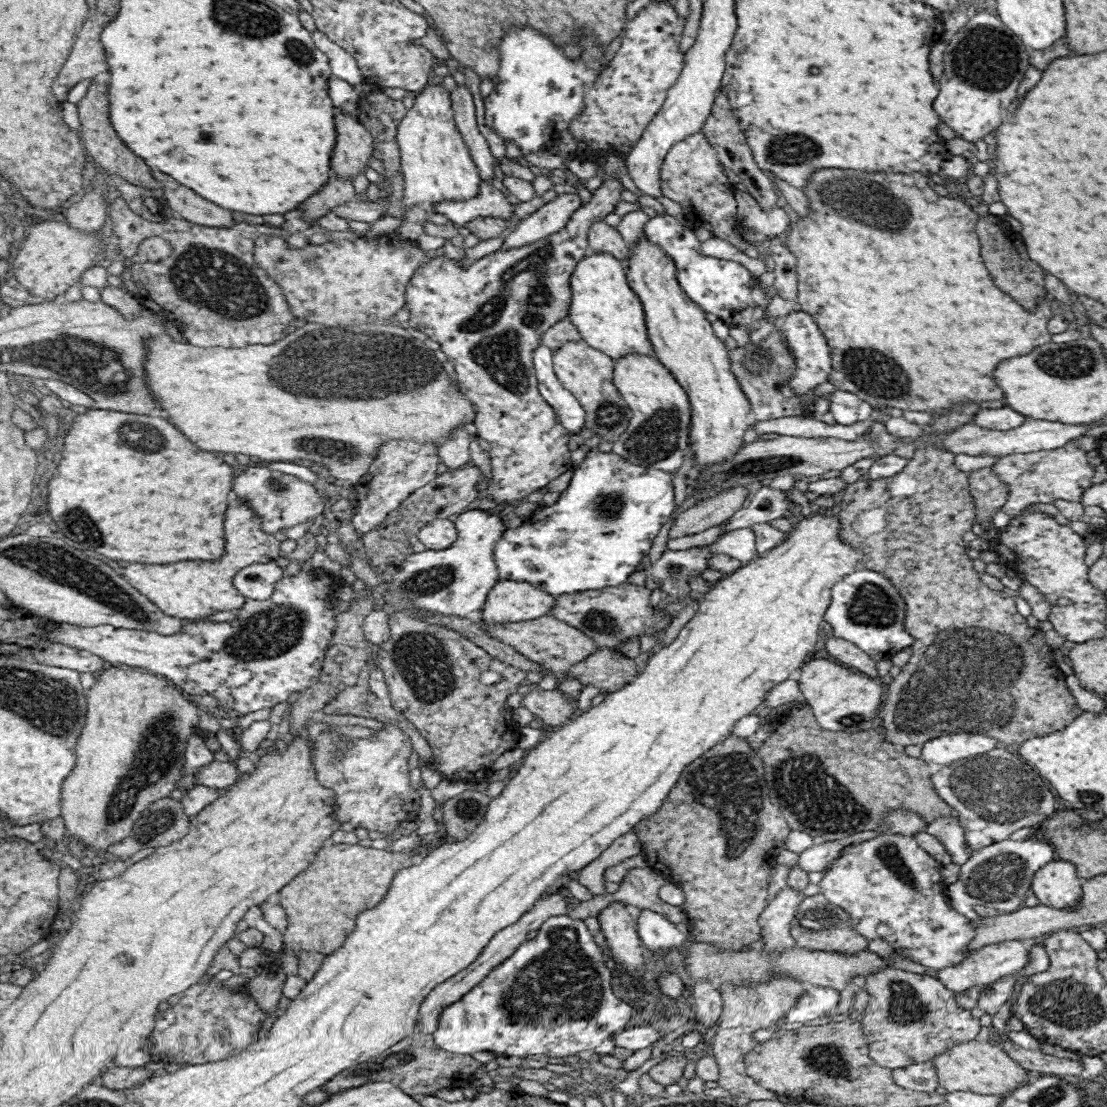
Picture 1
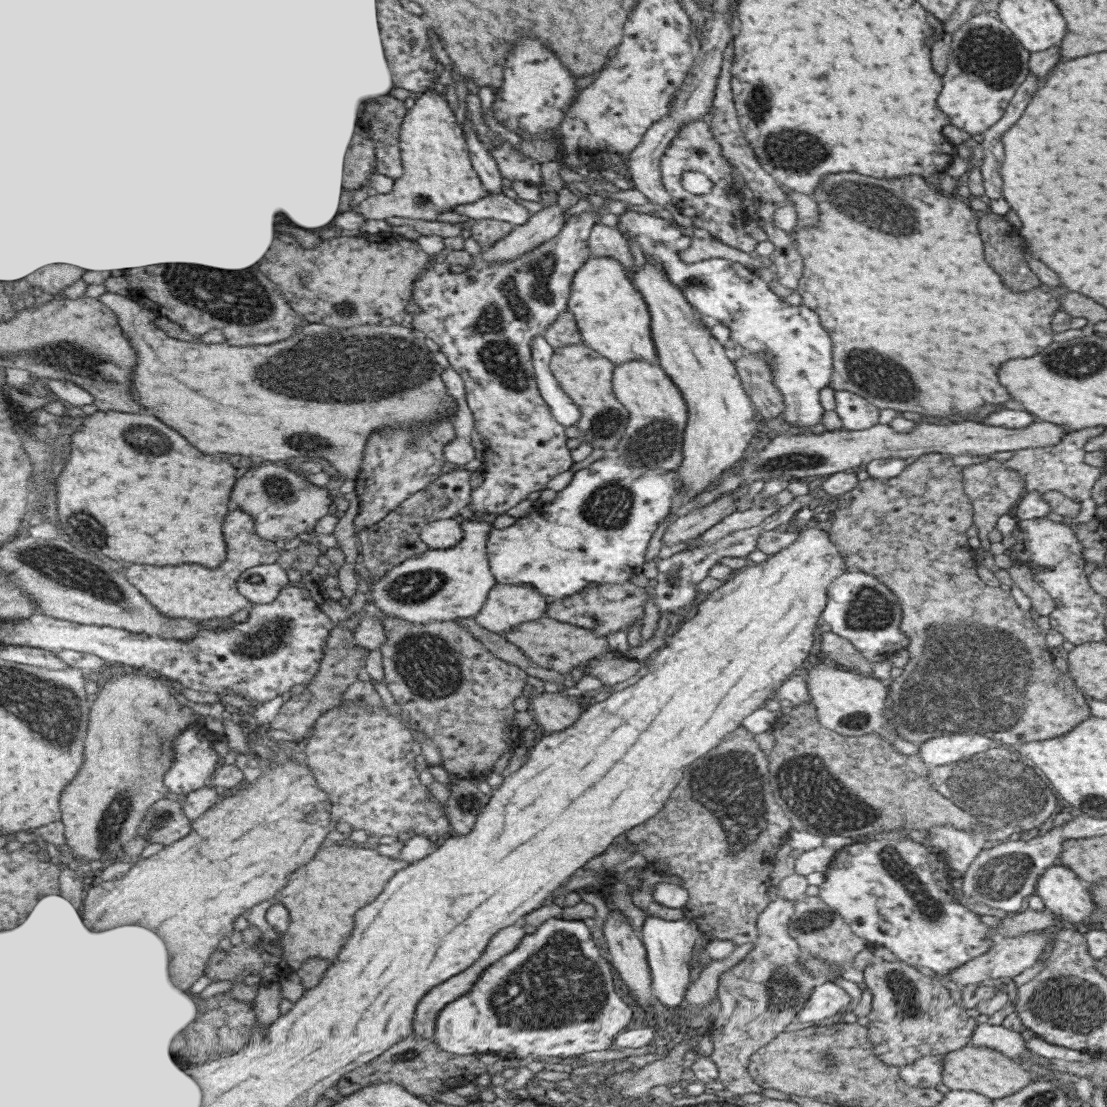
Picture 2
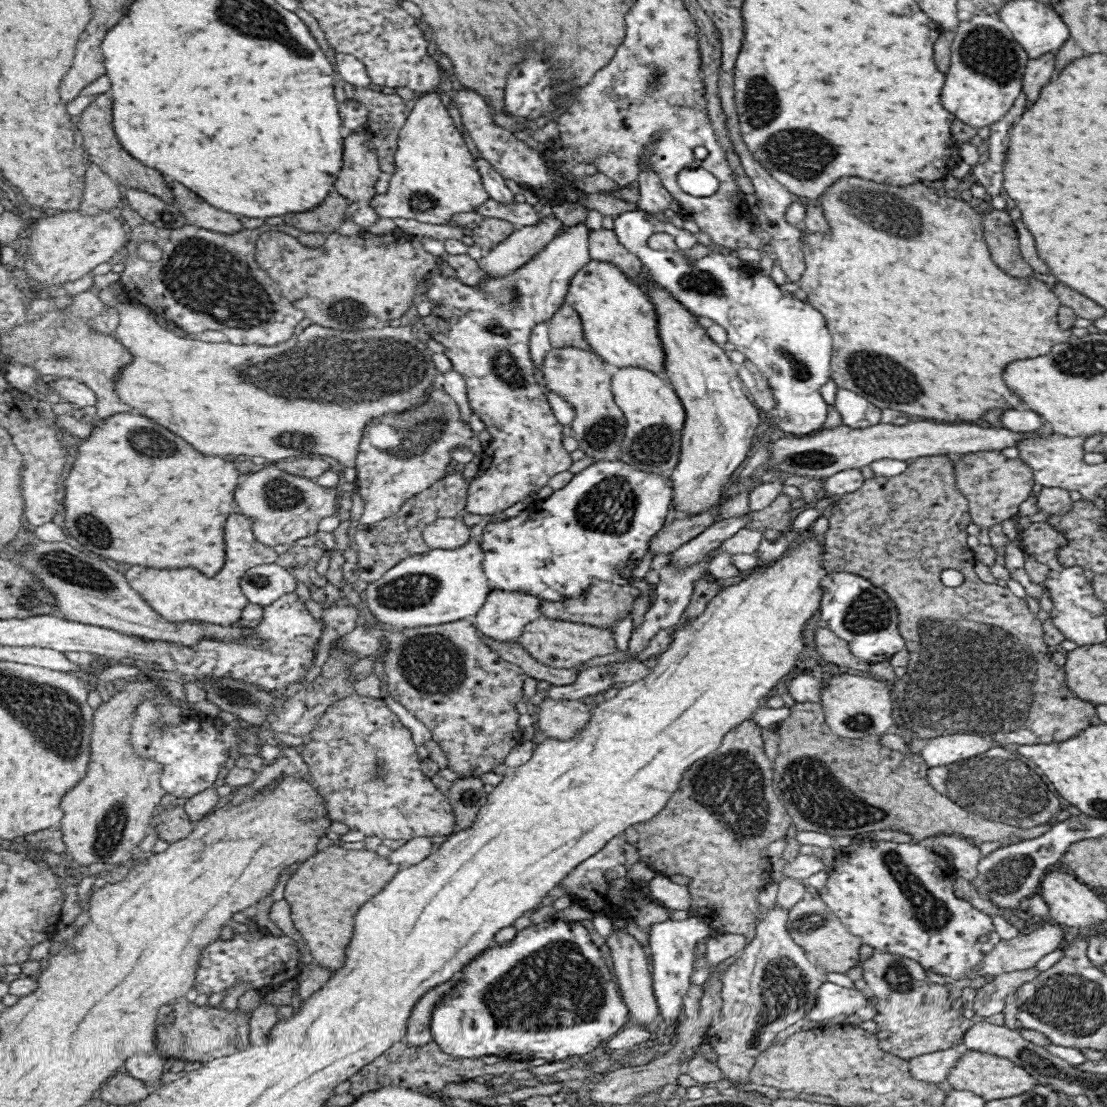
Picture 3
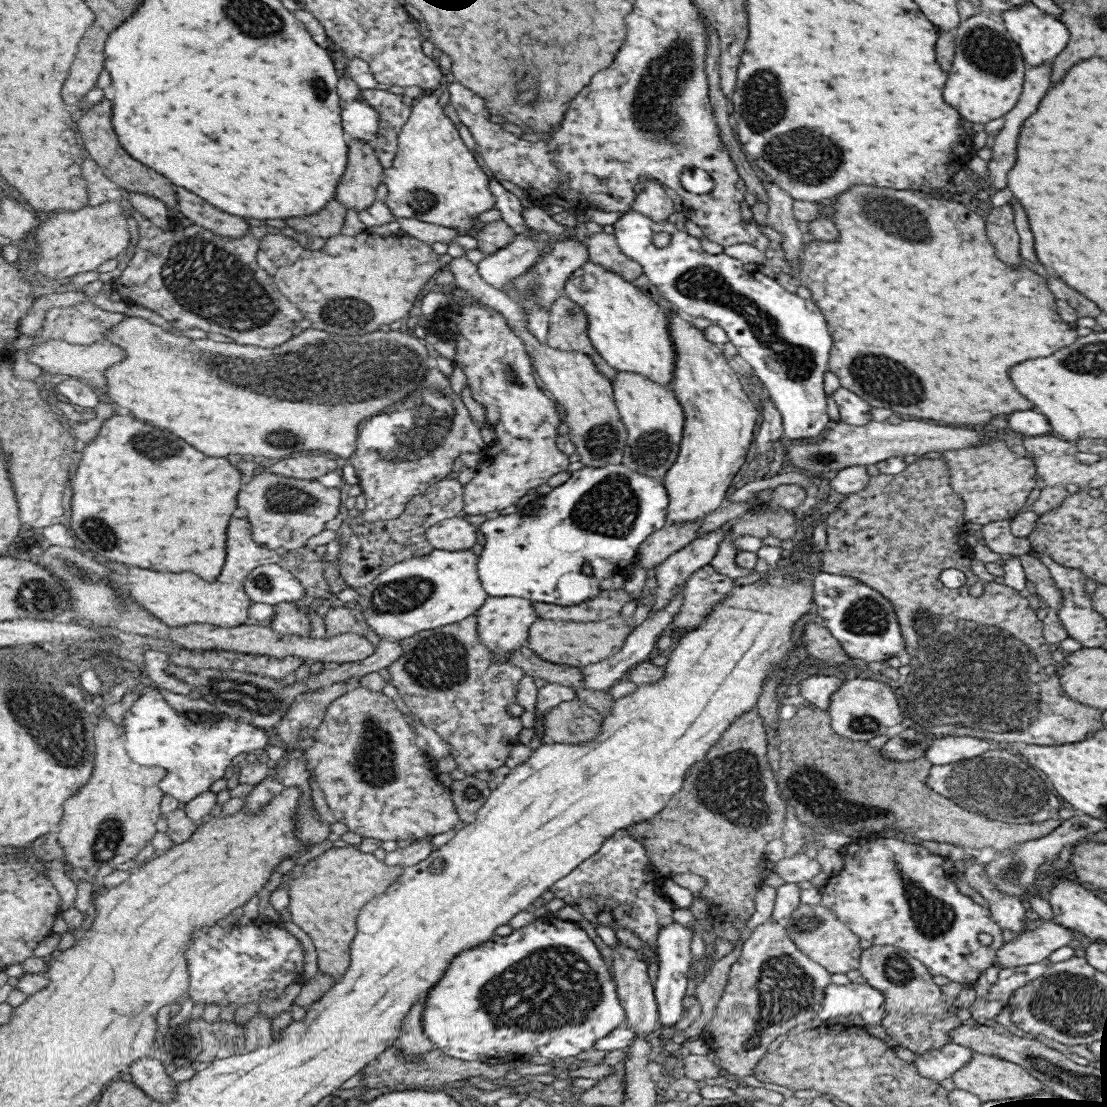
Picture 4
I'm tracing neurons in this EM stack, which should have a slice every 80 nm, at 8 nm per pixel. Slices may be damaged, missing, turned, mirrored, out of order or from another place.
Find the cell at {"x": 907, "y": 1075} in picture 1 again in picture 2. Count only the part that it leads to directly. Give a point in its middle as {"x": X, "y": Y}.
{"x": 923, "y": 1073}

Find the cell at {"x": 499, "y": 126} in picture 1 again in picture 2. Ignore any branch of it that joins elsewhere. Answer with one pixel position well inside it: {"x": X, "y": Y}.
{"x": 538, "y": 90}

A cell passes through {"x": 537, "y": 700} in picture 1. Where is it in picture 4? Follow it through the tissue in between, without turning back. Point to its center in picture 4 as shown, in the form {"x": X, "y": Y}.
{"x": 572, "y": 722}

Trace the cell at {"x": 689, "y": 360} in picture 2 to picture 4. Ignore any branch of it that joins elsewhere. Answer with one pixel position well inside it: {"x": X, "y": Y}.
{"x": 719, "y": 421}

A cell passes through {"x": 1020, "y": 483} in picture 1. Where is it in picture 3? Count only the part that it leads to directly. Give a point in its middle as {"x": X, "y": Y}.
{"x": 1055, "y": 462}

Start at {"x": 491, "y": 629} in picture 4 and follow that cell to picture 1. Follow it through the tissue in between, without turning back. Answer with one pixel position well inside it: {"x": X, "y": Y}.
{"x": 510, "y": 602}

